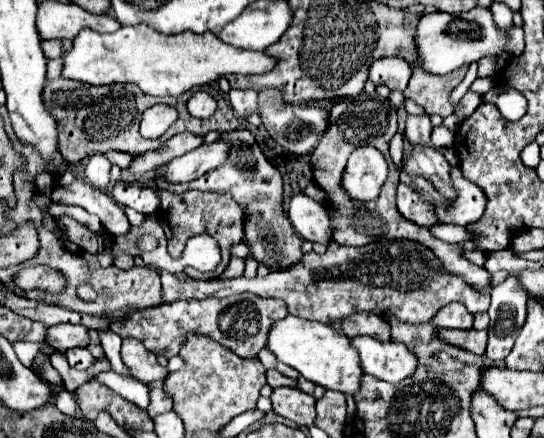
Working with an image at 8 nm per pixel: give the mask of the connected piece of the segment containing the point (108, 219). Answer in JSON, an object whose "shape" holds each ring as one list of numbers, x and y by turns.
{"shape":[[75,180,67,189,56,187,51,194,51,199,54,203,77,204,77,206,83,206,87,212,97,214,101,218,103,228,115,238,127,236,131,230,131,224,123,208,117,206,117,202,111,196,103,194,101,190,81,180]]}

